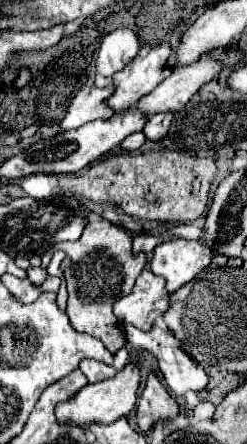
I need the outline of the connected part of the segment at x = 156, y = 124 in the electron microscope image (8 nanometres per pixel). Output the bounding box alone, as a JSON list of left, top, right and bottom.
[142,113,172,141]

